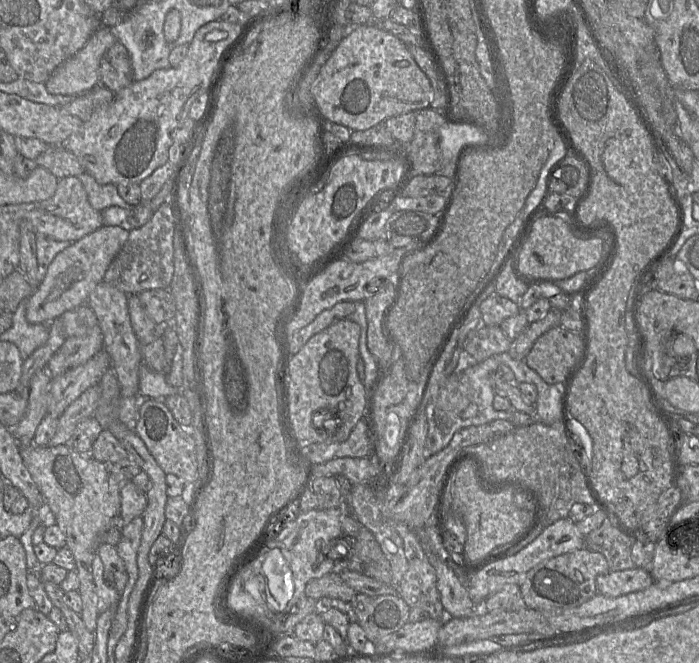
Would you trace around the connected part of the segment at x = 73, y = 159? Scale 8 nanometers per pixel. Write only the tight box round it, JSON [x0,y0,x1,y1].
[35,146,85,179]

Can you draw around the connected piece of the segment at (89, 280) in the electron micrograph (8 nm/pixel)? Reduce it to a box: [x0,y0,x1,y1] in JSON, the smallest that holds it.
[26,225,129,324]

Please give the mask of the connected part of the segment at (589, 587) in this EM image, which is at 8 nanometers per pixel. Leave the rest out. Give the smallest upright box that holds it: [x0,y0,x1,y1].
[520,547,609,611]

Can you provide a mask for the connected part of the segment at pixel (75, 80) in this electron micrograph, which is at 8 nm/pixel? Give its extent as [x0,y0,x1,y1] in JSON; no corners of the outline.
[45,26,117,95]

